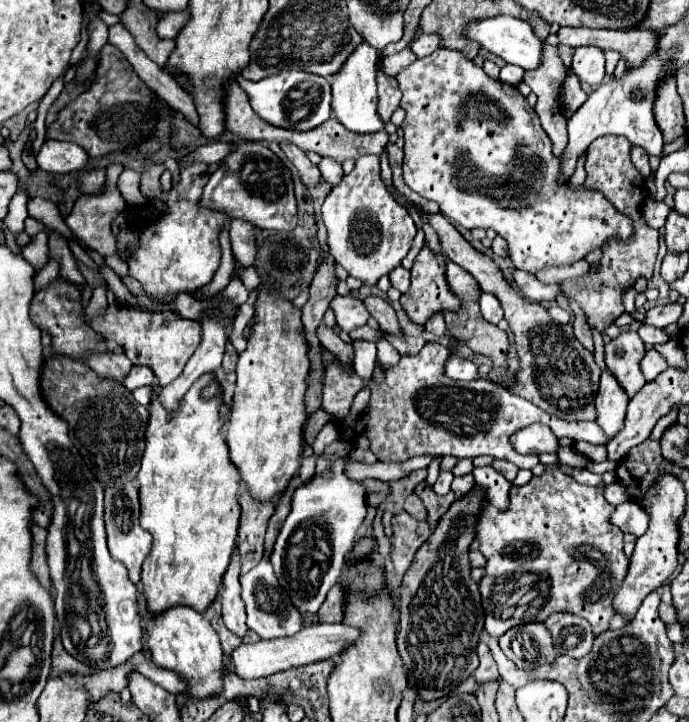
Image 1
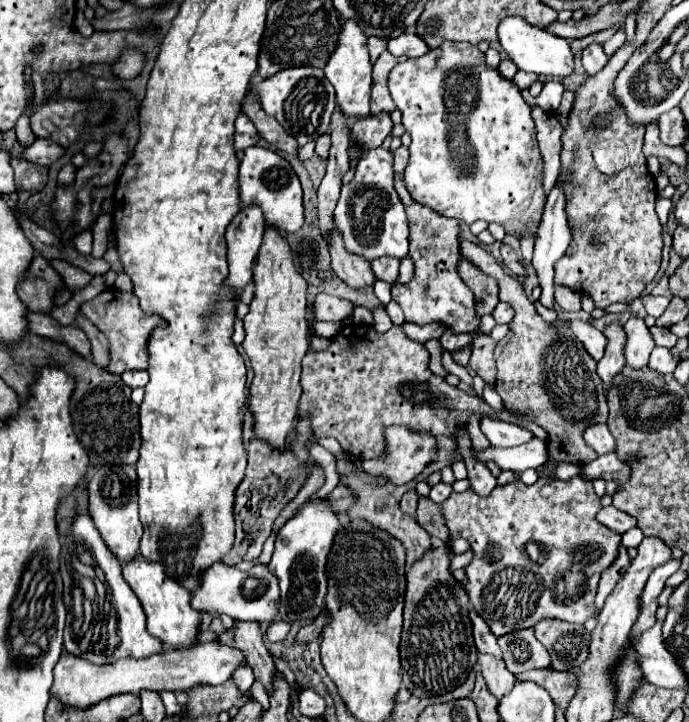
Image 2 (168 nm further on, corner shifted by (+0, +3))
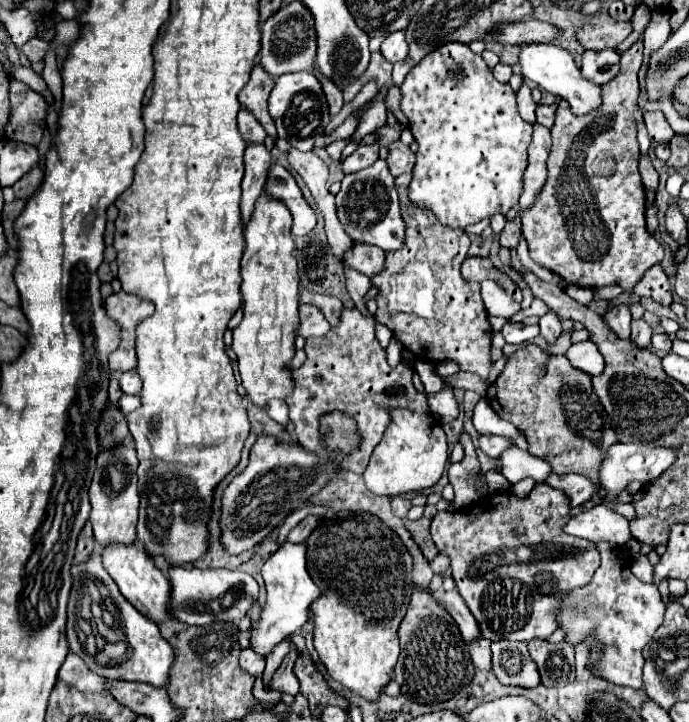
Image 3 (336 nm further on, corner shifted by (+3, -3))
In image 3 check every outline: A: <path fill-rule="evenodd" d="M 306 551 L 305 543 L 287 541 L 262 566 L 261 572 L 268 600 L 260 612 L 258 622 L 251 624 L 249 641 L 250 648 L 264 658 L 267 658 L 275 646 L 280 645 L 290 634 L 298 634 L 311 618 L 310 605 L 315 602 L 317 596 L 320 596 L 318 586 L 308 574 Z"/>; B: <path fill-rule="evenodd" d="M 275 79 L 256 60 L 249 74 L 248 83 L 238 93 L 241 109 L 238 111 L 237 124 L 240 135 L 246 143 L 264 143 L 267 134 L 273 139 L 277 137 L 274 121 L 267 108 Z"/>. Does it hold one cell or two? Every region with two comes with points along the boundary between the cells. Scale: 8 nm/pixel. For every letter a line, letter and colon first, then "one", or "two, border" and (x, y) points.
A: one
B: two, border (241, 107), (245, 107), (267, 133)

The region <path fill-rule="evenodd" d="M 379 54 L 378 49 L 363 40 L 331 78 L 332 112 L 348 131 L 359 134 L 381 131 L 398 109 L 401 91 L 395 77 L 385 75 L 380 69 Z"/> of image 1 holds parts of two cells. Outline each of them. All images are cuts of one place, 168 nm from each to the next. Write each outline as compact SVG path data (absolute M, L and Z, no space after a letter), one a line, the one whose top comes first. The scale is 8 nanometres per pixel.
M363 40L331 78L332 112L348 131L367 134L384 129L384 121L377 112L379 96L376 75L381 60L379 54L378 49Z
M377 68L376 75L378 85L377 112L384 124L391 120L391 115L398 109L401 101L401 91L395 77L387 76L382 69Z

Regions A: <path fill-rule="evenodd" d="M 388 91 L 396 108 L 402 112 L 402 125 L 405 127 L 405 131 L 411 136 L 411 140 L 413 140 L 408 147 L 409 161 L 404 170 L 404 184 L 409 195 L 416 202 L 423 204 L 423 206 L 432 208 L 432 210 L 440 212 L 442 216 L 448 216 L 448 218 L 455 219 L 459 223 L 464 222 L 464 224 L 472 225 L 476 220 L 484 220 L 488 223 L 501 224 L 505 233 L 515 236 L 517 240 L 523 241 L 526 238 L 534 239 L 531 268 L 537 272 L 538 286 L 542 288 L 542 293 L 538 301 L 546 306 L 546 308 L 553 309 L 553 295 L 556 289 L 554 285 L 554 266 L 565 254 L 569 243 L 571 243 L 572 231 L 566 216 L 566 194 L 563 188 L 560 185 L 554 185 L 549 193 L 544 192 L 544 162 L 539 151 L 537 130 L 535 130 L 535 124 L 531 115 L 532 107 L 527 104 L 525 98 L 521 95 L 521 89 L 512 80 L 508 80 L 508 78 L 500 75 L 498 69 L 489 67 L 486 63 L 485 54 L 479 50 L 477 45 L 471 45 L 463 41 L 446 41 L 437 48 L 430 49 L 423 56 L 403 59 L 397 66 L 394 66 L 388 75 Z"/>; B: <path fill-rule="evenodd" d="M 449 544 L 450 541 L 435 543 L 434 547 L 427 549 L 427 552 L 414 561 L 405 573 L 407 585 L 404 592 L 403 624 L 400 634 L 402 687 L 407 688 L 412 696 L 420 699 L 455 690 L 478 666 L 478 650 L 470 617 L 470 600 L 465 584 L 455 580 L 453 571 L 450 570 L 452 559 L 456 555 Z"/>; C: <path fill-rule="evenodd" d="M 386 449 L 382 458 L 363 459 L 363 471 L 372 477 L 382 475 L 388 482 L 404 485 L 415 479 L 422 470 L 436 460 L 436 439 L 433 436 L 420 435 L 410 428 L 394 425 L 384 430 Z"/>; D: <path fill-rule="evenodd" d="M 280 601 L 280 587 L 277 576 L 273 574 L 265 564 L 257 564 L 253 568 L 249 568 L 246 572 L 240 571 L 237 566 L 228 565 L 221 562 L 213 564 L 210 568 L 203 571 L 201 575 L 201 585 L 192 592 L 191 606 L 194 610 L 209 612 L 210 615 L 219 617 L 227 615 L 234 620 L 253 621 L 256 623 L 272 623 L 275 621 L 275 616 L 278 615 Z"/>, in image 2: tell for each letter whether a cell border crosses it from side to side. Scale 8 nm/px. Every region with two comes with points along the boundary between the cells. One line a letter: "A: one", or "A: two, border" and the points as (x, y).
A: two, border (547, 193), (541, 222), (534, 239)
B: one
C: one
D: one

